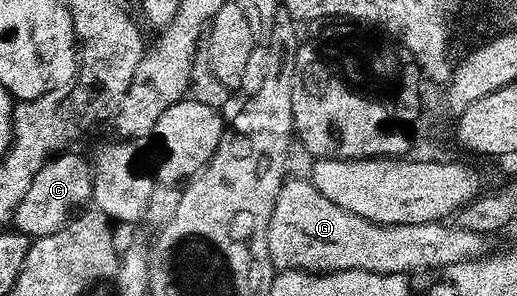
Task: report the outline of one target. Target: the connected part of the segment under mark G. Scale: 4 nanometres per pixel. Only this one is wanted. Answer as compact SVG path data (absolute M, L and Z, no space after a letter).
M290 177L281 186L279 196L275 200L275 212L271 212L271 224L269 225L269 251L271 252L271 260L274 267L278 271L282 270L308 270L314 274L333 274L336 270L366 270L367 272L379 272L380 274L405 274L409 270L431 270L435 266L444 268L455 262L465 262L469 259L482 257L486 253L485 242L486 235L479 232L471 232L463 229L462 226L450 224L445 226L444 221L440 222L408 222L407 224L395 224L387 226L383 222L372 222L369 218L364 218L361 214L355 212L347 212L347 208L339 208L339 204L335 204L331 200L327 200L327 196L323 196L323 192L319 192L319 188L315 188L312 181L301 178Z

